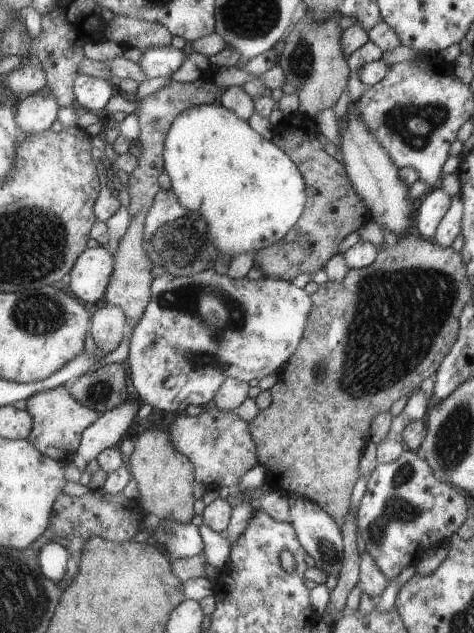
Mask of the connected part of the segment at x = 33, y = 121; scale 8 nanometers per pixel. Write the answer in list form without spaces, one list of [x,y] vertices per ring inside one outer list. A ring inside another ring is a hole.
[[[38,93],[22,96],[16,112],[16,125],[24,135],[48,130],[57,119],[58,105],[50,95],[42,97]]]

